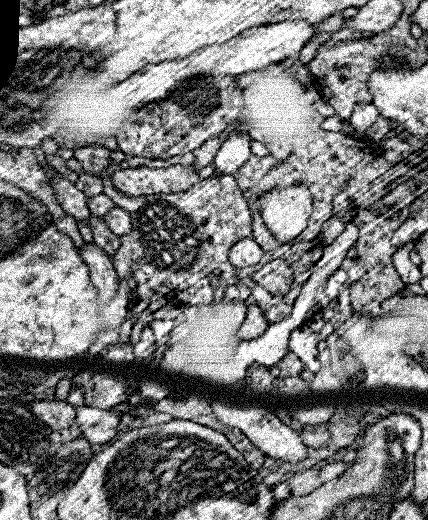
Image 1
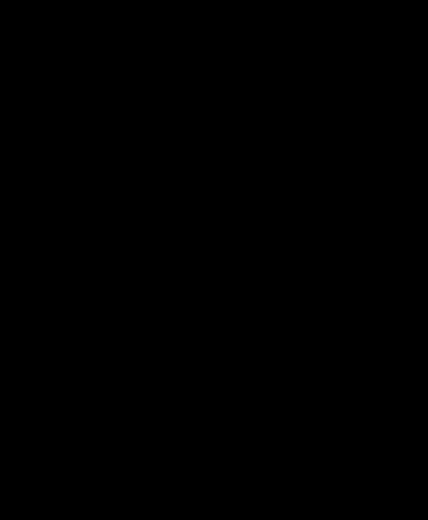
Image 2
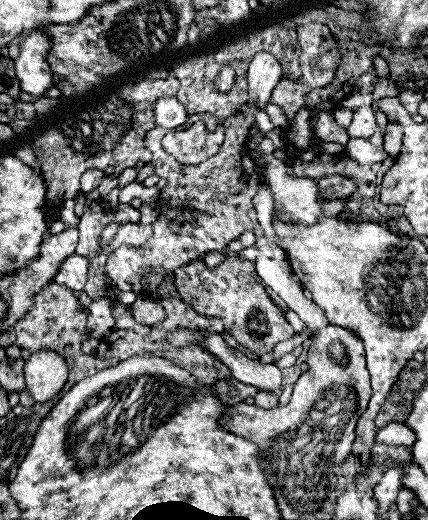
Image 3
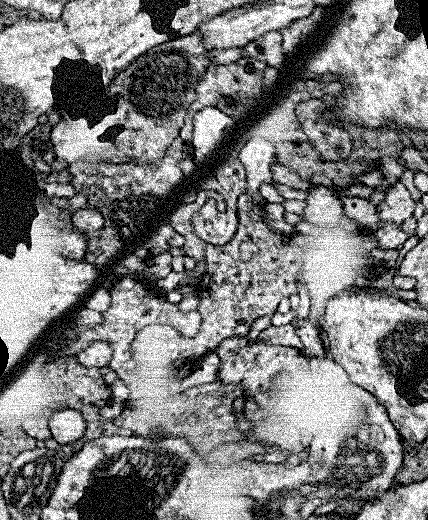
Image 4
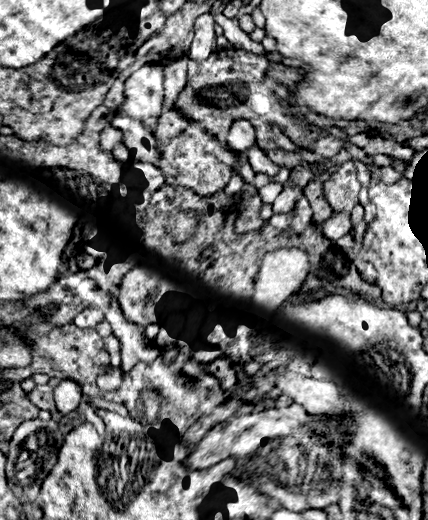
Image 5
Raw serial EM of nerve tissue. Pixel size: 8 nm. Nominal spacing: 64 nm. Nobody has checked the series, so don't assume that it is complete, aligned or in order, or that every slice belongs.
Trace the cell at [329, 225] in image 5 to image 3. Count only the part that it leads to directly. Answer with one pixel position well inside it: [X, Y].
[359, 150]

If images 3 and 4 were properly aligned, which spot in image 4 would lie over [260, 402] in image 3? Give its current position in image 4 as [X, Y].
[271, 457]

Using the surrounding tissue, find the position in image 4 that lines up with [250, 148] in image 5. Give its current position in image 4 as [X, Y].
[265, 161]

